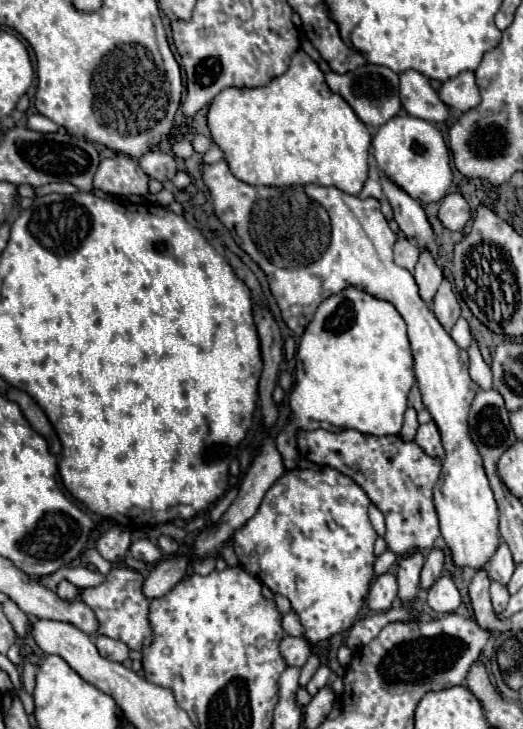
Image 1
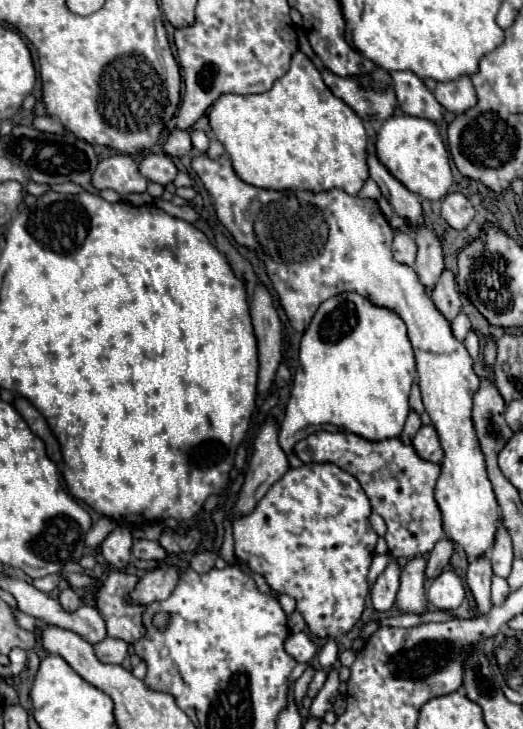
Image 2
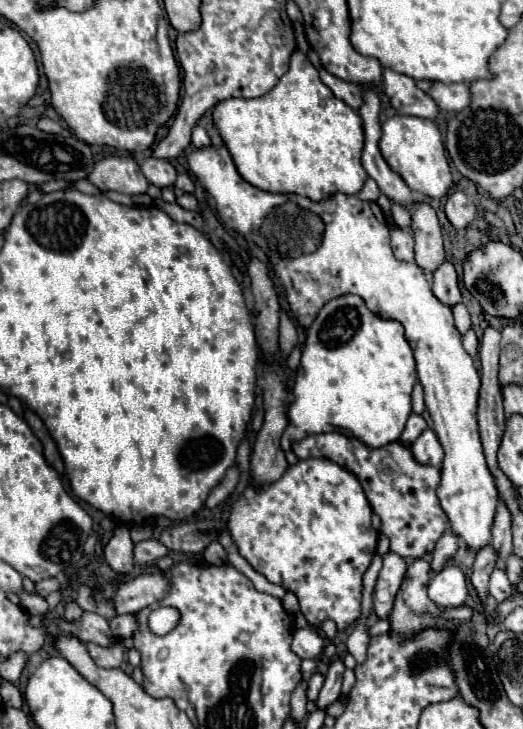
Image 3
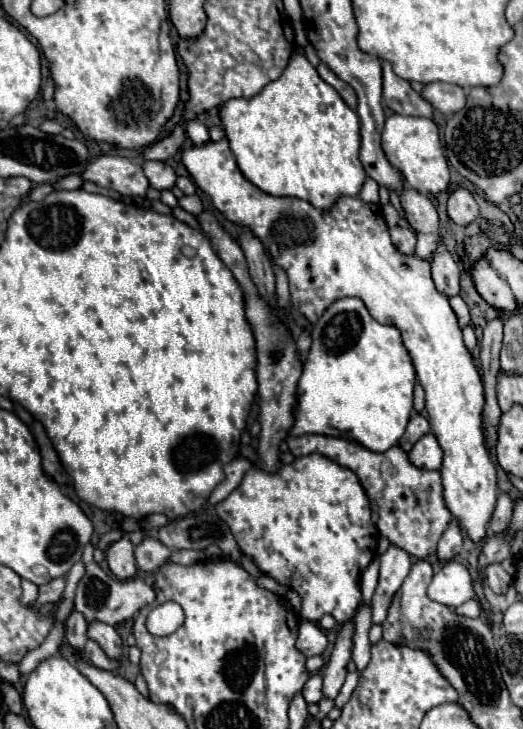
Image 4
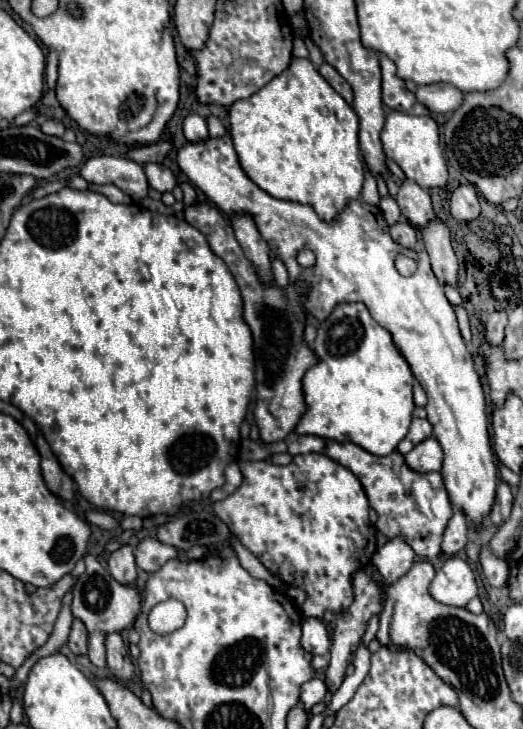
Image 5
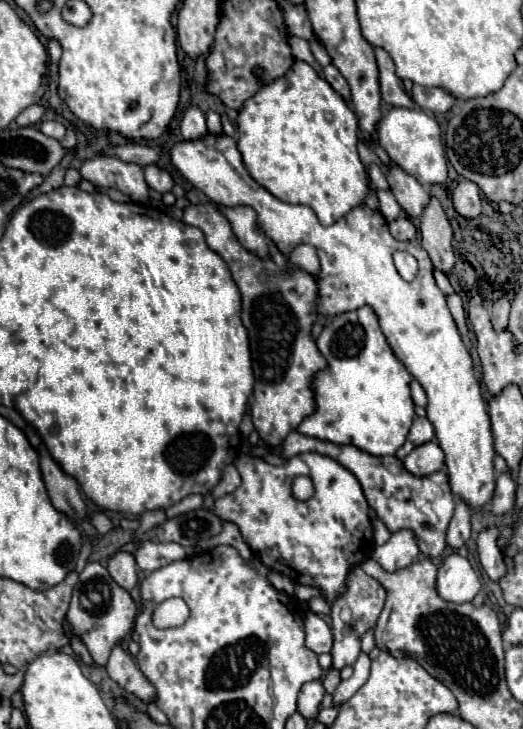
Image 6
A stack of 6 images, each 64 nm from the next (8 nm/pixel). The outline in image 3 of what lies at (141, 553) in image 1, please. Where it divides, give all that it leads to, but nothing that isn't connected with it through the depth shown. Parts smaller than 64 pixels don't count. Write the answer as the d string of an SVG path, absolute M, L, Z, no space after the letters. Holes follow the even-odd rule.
M142 540L134 546L134 558L138 564L152 564L156 558L162 558L168 554L168 548L164 548L158 540Z

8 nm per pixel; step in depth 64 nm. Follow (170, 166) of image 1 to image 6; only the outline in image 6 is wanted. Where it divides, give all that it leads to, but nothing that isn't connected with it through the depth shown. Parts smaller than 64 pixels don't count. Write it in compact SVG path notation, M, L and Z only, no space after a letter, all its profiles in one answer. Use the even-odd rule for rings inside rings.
M154 164L146 166L146 168L144 168L144 174L146 174L148 186L154 188L154 190L158 190L158 192L162 192L162 194L164 194L164 192L170 192L172 186L174 186L172 176L170 176L166 170L162 170L162 168L154 166Z

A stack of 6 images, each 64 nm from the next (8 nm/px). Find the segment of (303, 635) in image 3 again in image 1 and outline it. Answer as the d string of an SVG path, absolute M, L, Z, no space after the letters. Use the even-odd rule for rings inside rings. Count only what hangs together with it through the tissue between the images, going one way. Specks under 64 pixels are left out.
M284 636L280 642L280 654L288 666L302 668L304 662L310 656L310 648L304 638L294 638L294 636Z

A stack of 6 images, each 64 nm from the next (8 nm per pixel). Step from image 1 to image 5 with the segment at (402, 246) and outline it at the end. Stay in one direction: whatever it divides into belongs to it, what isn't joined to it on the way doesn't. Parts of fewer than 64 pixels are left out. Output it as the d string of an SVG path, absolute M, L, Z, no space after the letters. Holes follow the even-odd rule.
M408 220L396 222L396 224L390 228L390 234L392 234L392 240L396 240L396 242L398 242L400 246L404 246L404 248L412 248L412 250L418 248L416 228L414 228Z

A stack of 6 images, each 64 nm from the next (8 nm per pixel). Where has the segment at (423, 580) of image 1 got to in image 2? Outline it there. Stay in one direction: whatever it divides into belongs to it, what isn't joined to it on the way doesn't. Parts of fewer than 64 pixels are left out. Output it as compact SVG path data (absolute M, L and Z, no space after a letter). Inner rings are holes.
M442 538L434 546L434 550L428 556L428 564L426 564L426 578L432 580L432 578L436 578L436 576L442 574L442 570L448 566L452 550L454 550L454 544L448 538Z

